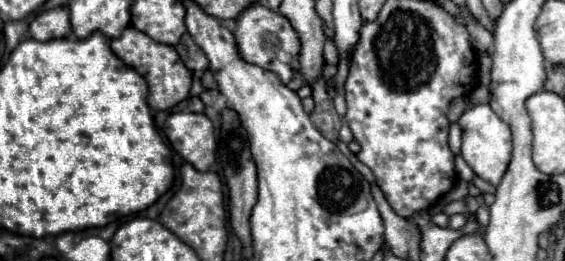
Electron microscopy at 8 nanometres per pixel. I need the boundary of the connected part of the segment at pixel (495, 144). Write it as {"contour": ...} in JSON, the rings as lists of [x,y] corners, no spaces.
{"contour":[[[476,105],[470,111],[464,111],[458,119],[462,127],[462,157],[472,167],[472,171],[494,187],[500,185],[504,177],[504,169],[508,169],[508,161],[512,157],[512,137],[508,125],[490,109],[490,105]]]}

